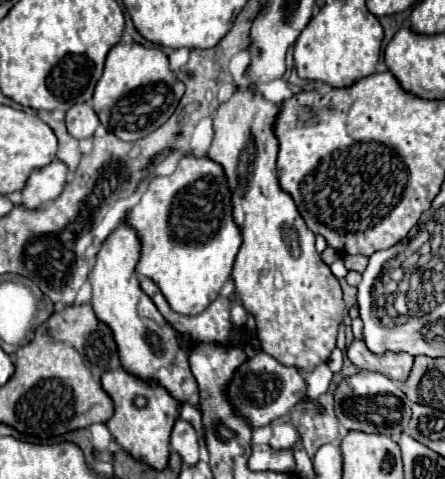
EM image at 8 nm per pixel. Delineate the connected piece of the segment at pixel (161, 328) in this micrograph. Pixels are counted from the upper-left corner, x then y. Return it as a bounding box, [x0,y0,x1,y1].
[90,220,198,406]

